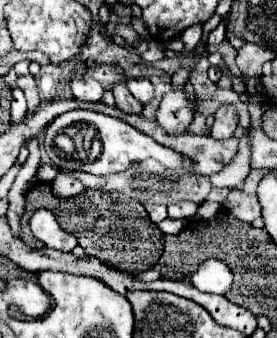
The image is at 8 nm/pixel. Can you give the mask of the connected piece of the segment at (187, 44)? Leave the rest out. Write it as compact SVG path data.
M200 24L190 26L190 28L180 36L180 40L184 42L184 56L188 56L190 52L194 52L196 44L200 42L200 38L202 38L202 26L200 26Z

